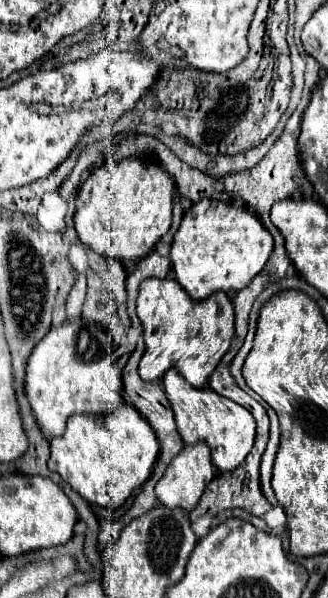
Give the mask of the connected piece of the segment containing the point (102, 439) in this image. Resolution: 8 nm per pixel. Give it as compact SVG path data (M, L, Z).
M128 403L106 415L74 415L62 437L50 441L50 471L58 473L88 503L118 509L152 473L160 445L150 423Z

